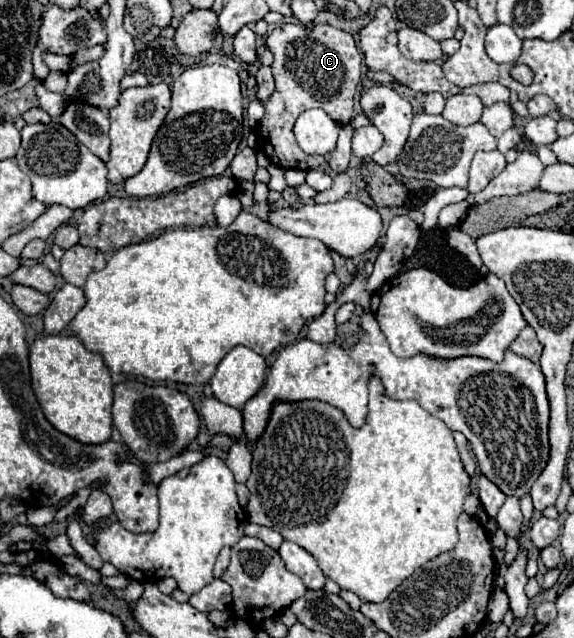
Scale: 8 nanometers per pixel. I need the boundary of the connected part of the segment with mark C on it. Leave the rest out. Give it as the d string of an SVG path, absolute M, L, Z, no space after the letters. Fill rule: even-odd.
M279 24L267 36L267 48L273 52L275 62L271 66L275 78L275 92L265 106L265 116L259 122L257 146L279 168L313 170L319 168L325 158L305 154L293 136L293 124L297 116L309 108L323 108L339 124L347 124L353 112L353 96L357 92L361 76L361 54L349 32L333 28L329 24Z

